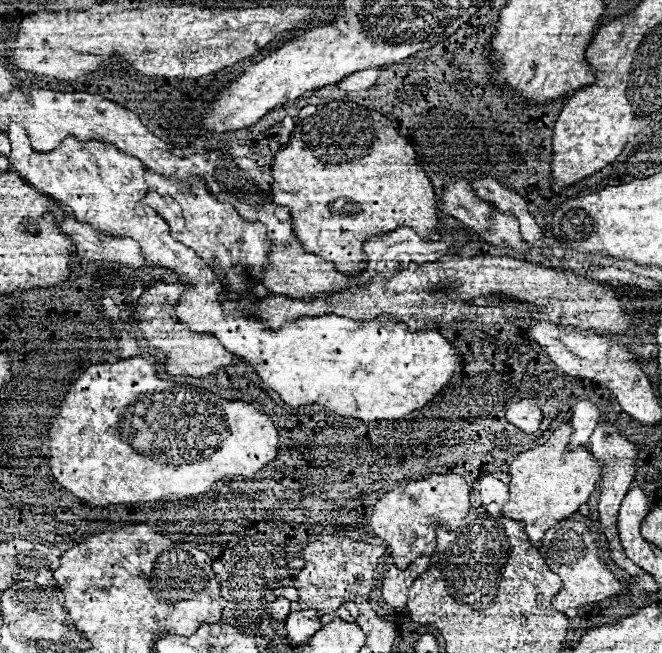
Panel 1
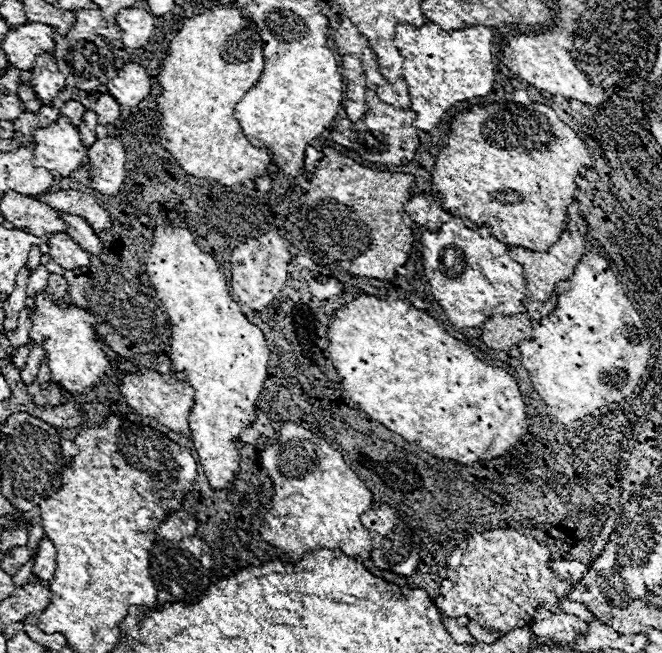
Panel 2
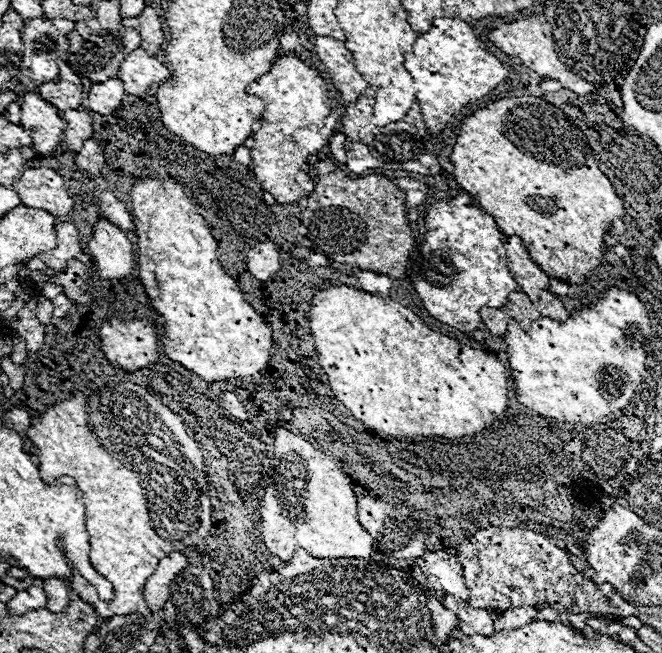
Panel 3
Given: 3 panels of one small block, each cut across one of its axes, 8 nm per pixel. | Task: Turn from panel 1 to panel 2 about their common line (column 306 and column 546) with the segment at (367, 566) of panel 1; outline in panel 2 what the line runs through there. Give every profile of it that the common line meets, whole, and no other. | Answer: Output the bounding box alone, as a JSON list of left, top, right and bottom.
[433,528,574,634]

